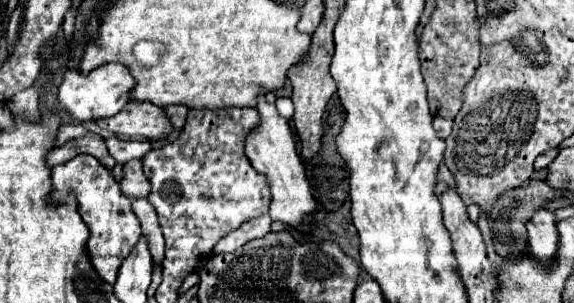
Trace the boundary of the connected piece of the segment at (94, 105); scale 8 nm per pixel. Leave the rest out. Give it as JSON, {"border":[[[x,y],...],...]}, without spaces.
{"border":[[[104,64],[104,68],[96,68],[88,76],[82,76],[76,70],[68,70],[58,90],[58,106],[78,122],[96,122],[108,116],[116,116],[116,112],[124,108],[132,84],[134,80],[128,68],[122,64]]]}

